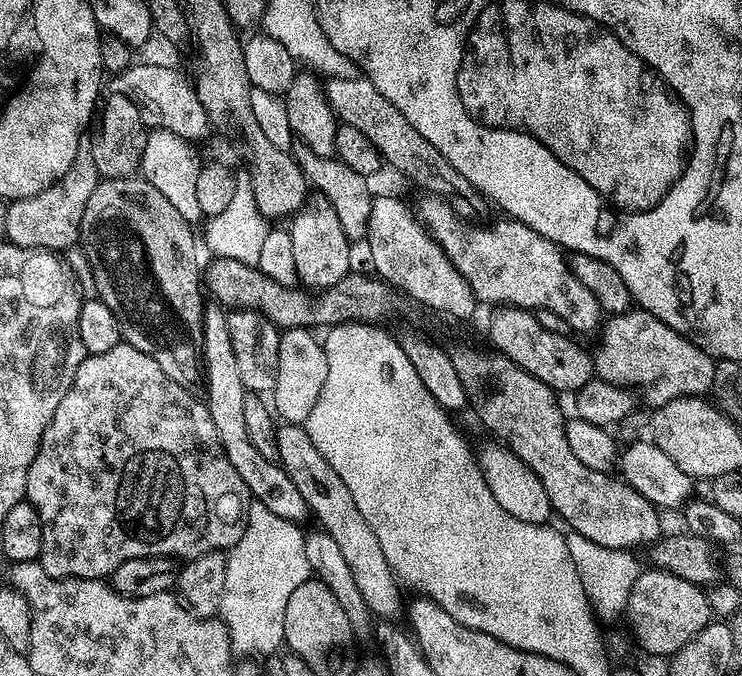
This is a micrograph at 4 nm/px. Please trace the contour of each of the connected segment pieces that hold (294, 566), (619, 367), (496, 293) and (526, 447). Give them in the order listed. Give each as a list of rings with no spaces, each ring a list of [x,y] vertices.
[[[253,501],[249,505],[246,530],[227,553],[226,579],[219,602],[218,616],[228,628],[235,653],[267,656],[283,645],[286,605],[294,590],[312,576],[304,537],[297,525],[270,514],[261,503]]]
[[[629,310],[608,316],[605,321],[596,352],[594,348],[594,372],[599,379],[617,388],[640,391],[651,406],[665,404],[679,396],[703,397],[711,389],[716,360],[666,326],[666,322],[654,318],[654,314]]]
[[[428,198],[424,204],[424,216],[422,212],[422,223],[440,243],[446,258],[450,258],[458,274],[462,274],[462,278],[470,282],[470,290],[476,295],[477,301],[484,303],[485,300],[486,303],[492,304],[491,306],[554,310],[554,314],[559,314],[561,318],[576,322],[592,320],[598,316],[600,307],[594,294],[590,294],[590,290],[586,290],[586,286],[582,286],[582,282],[574,278],[569,261],[559,244],[550,242],[542,234],[530,230],[522,222],[511,218],[500,218],[504,220],[498,221],[493,228],[475,228],[474,225],[467,224],[456,216],[459,216],[457,211],[447,200]]]
[[[456,344],[450,348],[454,370],[458,370],[458,379],[466,390],[468,404],[476,411],[477,418],[496,435],[493,437],[503,442],[511,452],[518,454],[518,458],[522,458],[522,462],[526,462],[526,466],[530,466],[530,470],[538,474],[542,486],[546,486],[553,513],[557,517],[560,515],[569,524],[567,527],[571,531],[582,534],[601,546],[626,550],[634,544],[648,544],[661,539],[661,513],[656,505],[642,498],[642,494],[625,484],[623,479],[606,472],[590,470],[590,466],[584,465],[574,456],[564,429],[566,415],[564,416],[559,402],[556,401],[559,400],[557,393],[553,392],[550,386],[546,386],[546,382],[534,378],[534,374],[519,368],[510,358],[485,348],[475,348],[472,344]]]

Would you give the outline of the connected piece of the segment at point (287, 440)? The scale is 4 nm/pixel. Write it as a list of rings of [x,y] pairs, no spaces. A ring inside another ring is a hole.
[[[284,424],[277,427],[276,437],[280,467],[286,470],[298,494],[302,494],[309,513],[320,519],[319,527],[326,534],[330,534],[330,538],[334,538],[338,551],[344,555],[347,565],[350,566],[350,574],[354,574],[354,583],[362,593],[366,606],[370,606],[373,617],[384,622],[395,621],[395,616],[399,612],[401,615],[402,612],[402,604],[400,608],[402,585],[386,562],[386,554],[382,554],[382,542],[378,542],[374,530],[370,530],[370,522],[362,518],[362,510],[358,510],[346,482],[342,482],[342,477],[335,472],[334,466],[330,466],[330,462],[326,462],[326,458],[318,454],[318,446],[310,442],[307,427]]]

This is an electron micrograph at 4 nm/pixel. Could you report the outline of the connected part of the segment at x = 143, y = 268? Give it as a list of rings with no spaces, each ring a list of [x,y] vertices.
[[[135,175],[101,179],[97,183],[90,202],[86,202],[86,214],[82,214],[78,241],[88,259],[95,295],[110,306],[110,314],[118,318],[123,343],[142,350],[142,354],[150,354],[170,379],[181,382],[195,378],[204,342],[206,300],[202,295],[202,268],[196,265],[196,240],[192,232],[193,225],[188,224],[150,182]]]

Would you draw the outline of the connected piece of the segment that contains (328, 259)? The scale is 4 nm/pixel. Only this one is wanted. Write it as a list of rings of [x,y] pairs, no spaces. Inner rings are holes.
[[[319,194],[309,195],[299,212],[291,217],[292,241],[294,242],[294,266],[298,266],[298,281],[305,289],[319,290],[334,286],[344,276],[349,275],[352,264],[352,248],[347,234],[338,222],[334,206]]]

